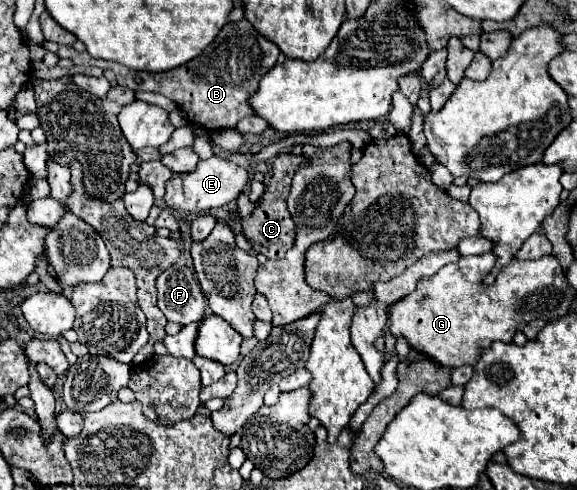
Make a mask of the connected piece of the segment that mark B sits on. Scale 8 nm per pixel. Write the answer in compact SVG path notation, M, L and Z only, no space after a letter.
M240 20L236 24L228 22L222 32L218 34L218 40L202 52L202 56L196 56L188 64L168 70L168 72L142 72L142 84L136 82L136 72L126 70L120 64L114 62L102 62L96 58L90 58L86 52L78 54L72 46L62 46L44 40L42 46L48 52L54 52L58 58L70 58L76 66L100 66L100 68L112 68L116 72L118 84L128 86L134 92L160 92L172 102L178 104L178 108L184 112L188 122L202 126L206 130L222 130L222 128L236 128L236 124L246 118L254 116L254 108L250 106L252 94L258 90L258 84L266 72L270 72L280 56L280 50L274 42L264 38L248 20Z

